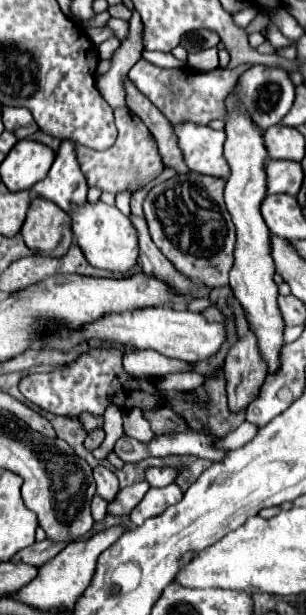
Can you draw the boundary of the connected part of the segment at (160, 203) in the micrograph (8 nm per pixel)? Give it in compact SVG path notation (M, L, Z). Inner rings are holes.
M184 173L174 175L172 179L158 183L152 187L144 199L144 219L150 227L152 241L156 247L166 255L166 259L186 277L190 277L196 283L204 283L208 287L220 287L228 285L228 271L234 263L234 247L236 247L236 231L234 223L230 219L230 213L224 203L224 187L226 179L212 177L212 175L200 175L200 173Z

